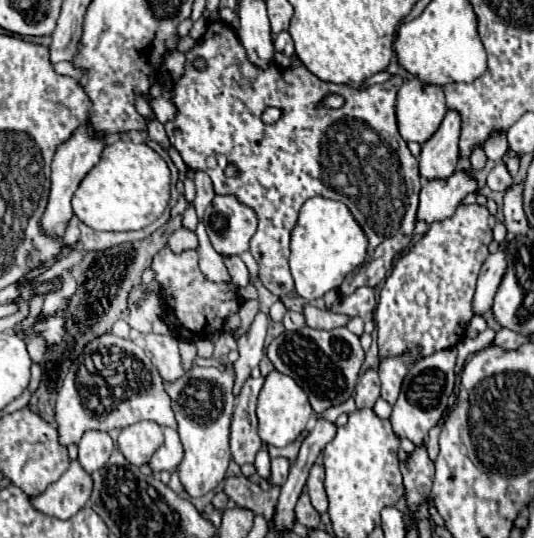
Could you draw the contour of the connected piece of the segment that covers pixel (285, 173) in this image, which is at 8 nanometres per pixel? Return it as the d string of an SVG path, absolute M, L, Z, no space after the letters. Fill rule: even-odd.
M223 20L211 22L197 46L191 52L187 52L185 74L173 86L173 102L177 104L179 114L173 122L165 124L165 130L185 164L191 170L203 170L211 176L217 194L235 194L243 204L251 206L257 212L259 228L251 238L249 250L259 264L259 280L271 294L279 298L293 290L293 276L289 272L289 244L291 228L295 228L295 220L299 216L299 208L303 206L303 202L319 194L347 204L369 238L367 262L359 266L355 272L351 272L339 286L339 296L347 298L357 288L375 288L377 284L381 284L387 272L391 270L395 256L407 250L413 240L421 178L417 158L413 158L403 140L399 152L395 98L399 86L403 84L403 78L395 74L383 84L375 84L367 90L357 90L355 86L339 86L319 80L295 56L293 62L293 70L281 70L277 66L271 66L269 70L259 70L247 60L247 54L239 44L235 30ZM197 58L205 60L205 70L193 66ZM329 94L343 96L345 104L337 110L323 108L321 100ZM267 106L275 106L281 110L281 118L275 124L265 124L261 120L261 110L265 110ZM227 164L235 164L239 174L227 176Z

